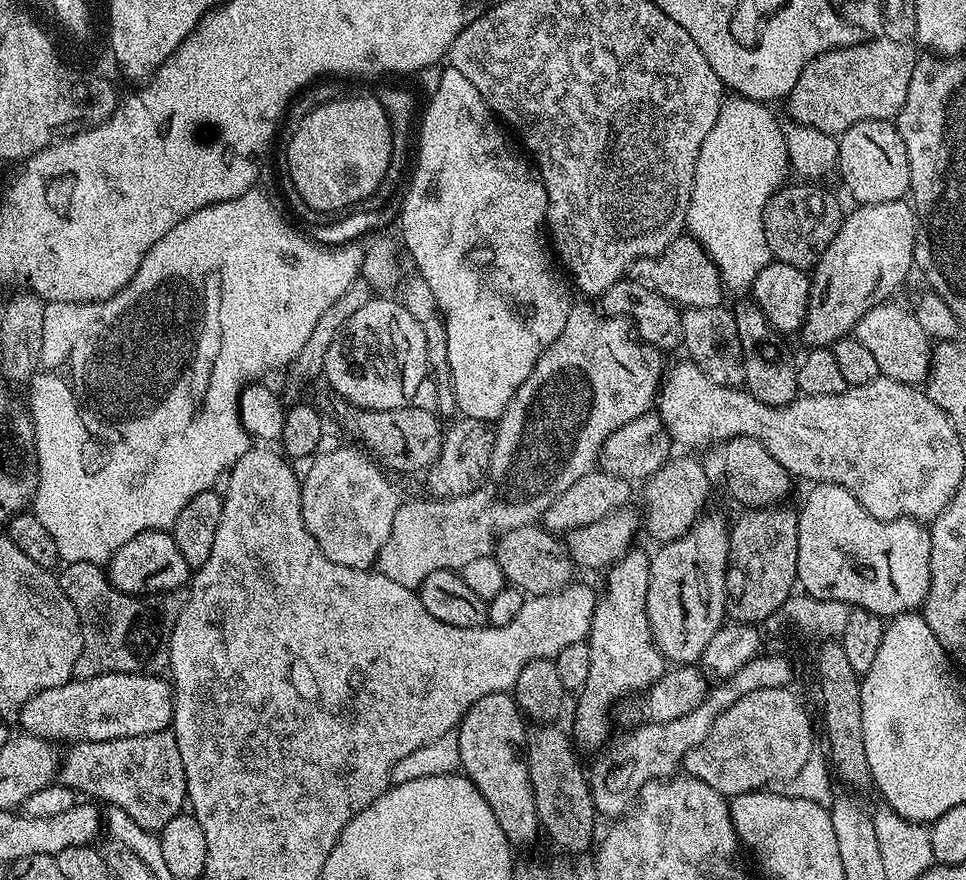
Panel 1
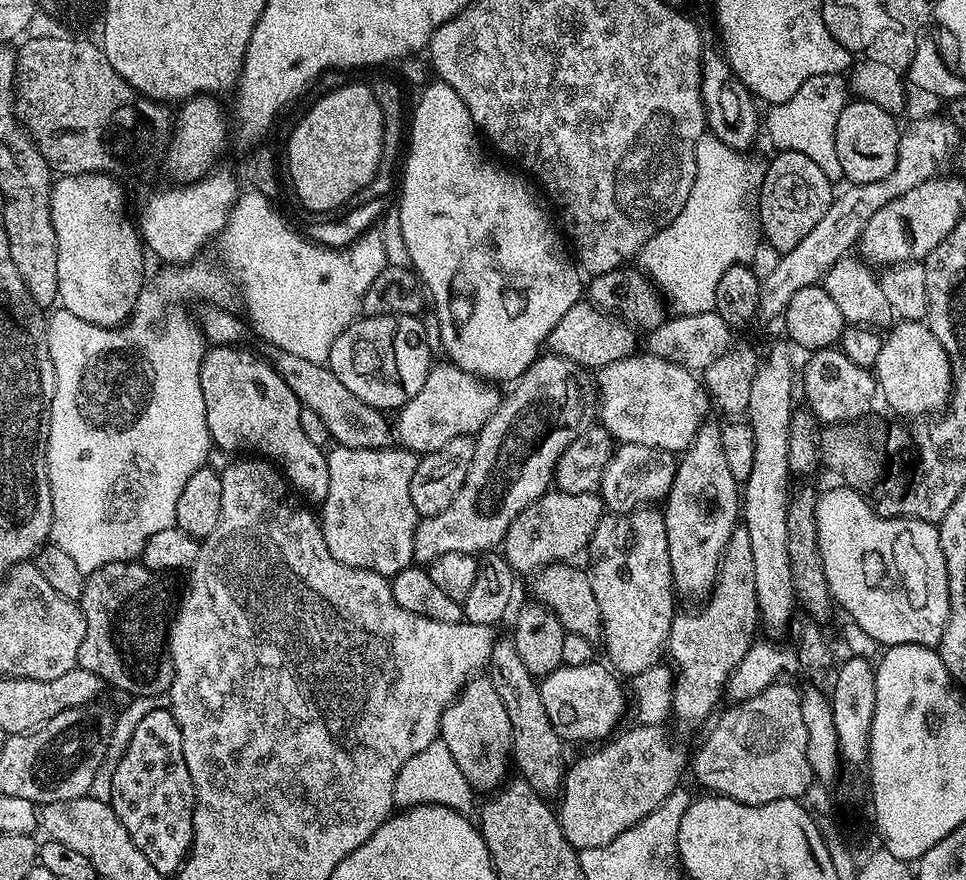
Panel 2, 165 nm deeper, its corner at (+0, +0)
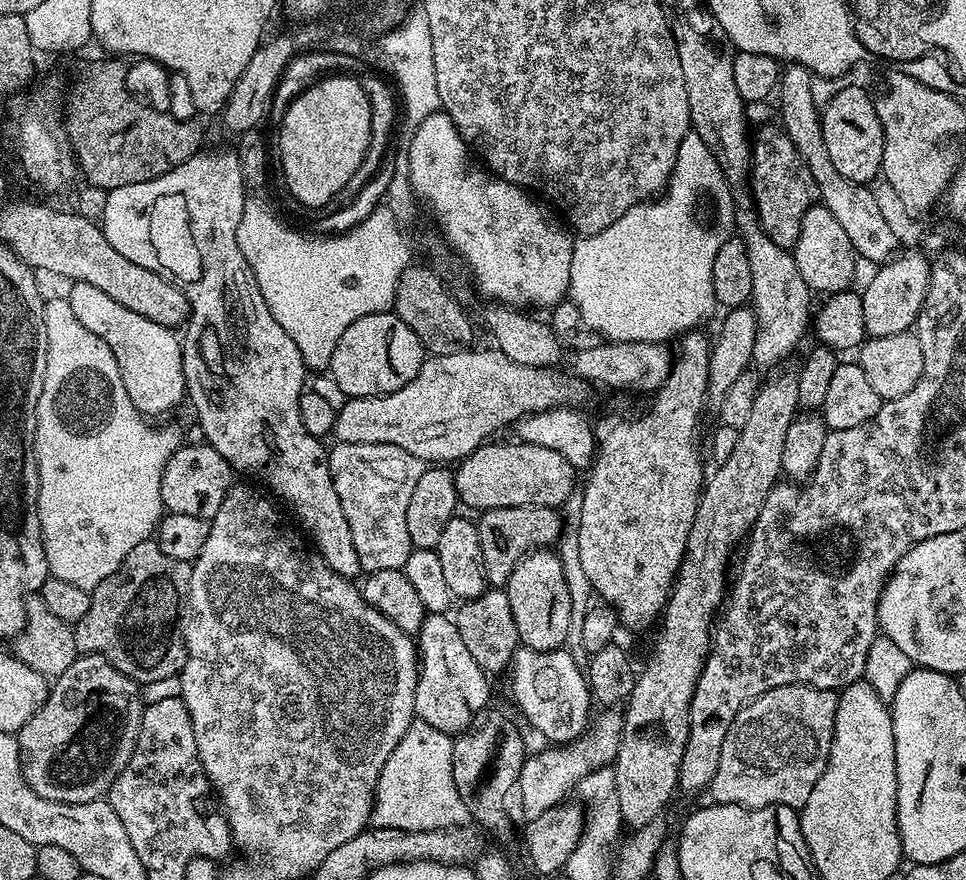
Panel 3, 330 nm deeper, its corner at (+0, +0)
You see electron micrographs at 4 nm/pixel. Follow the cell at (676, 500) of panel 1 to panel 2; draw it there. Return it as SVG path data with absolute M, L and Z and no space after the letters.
M620 444L613 451L610 462L604 467L598 495L609 513L633 512L636 508L651 505L652 500L663 501L676 477L677 457L641 444Z

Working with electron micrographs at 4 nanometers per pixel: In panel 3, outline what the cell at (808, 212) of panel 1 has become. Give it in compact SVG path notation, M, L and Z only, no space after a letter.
M768 124L757 132L755 129L750 191L760 225L770 242L792 250L795 249L798 234L802 230L802 218L806 210L810 210L819 201L820 191L814 182L814 174L810 174L810 166L806 166L802 154L798 154L794 142L790 142L783 127L773 124Z

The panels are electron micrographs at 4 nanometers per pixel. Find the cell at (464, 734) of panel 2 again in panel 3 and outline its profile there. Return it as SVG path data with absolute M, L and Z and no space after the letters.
M444 614L425 615L418 633L415 719L425 720L430 726L449 734L467 732L478 714L489 707L488 680L489 673L480 668L470 650L466 650L466 642L462 642L462 634L458 634L455 619Z

